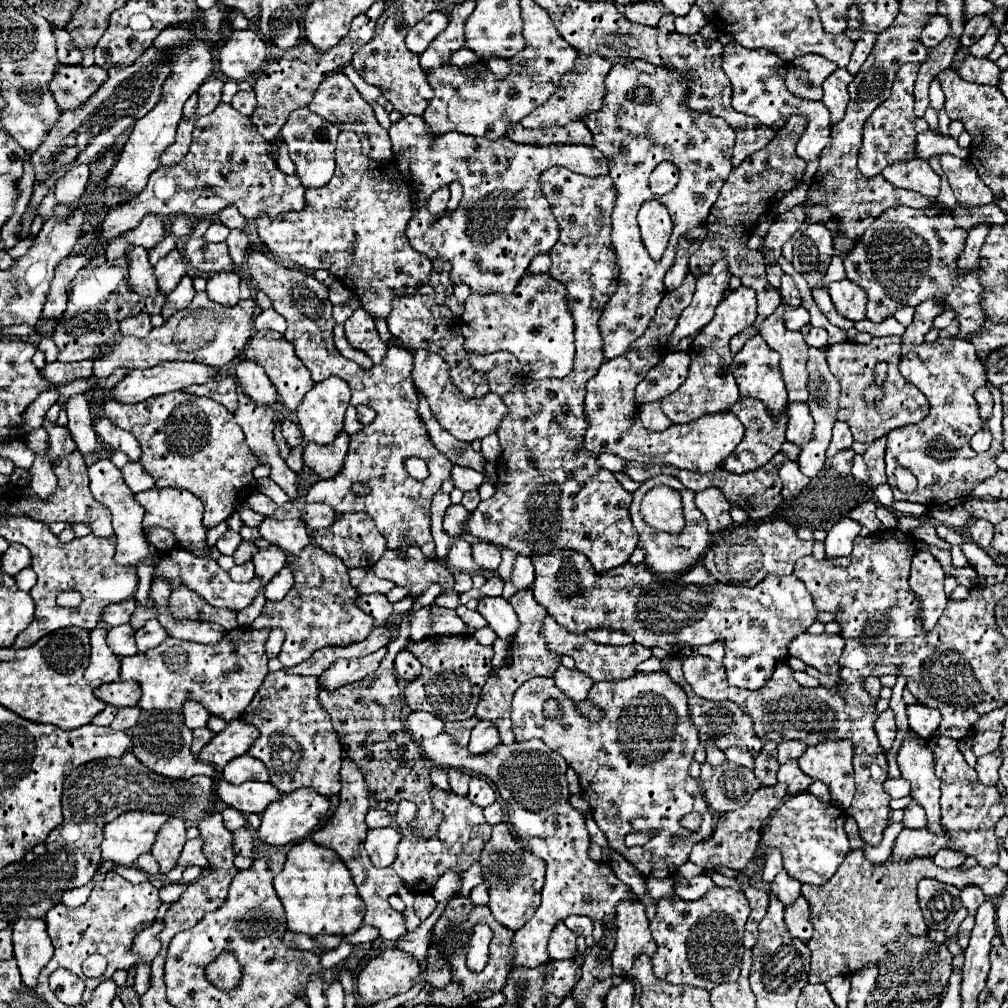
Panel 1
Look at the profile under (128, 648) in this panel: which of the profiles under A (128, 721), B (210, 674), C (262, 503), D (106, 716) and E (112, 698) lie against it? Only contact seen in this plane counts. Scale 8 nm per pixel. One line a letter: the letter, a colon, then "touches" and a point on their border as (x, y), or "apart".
A: apart
B: touches (128, 655)
C: apart
D: apart
E: apart

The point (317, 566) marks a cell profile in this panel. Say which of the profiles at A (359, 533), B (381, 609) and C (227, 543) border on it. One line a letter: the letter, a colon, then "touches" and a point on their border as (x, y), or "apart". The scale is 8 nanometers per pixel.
A: touches (331, 553)
B: touches (364, 611)
C: apart

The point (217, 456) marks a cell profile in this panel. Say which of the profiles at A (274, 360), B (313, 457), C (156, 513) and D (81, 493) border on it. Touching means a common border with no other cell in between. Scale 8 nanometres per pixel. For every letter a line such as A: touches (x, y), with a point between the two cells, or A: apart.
A: apart
B: apart
C: touches (191, 493)
D: apart

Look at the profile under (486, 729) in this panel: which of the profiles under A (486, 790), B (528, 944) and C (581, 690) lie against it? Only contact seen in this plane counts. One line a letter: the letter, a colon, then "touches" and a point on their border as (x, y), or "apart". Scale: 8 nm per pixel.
A: apart
B: touches (482, 753)
C: apart

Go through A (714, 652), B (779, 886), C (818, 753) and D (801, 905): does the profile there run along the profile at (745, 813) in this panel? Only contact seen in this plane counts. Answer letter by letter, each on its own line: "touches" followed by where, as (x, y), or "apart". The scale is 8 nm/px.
A: apart
B: apart
C: apart
D: apart

